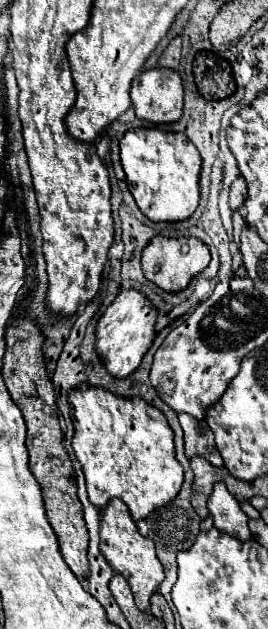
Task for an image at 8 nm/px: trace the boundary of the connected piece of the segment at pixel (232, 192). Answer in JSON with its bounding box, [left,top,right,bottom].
[229,176,247,210]

